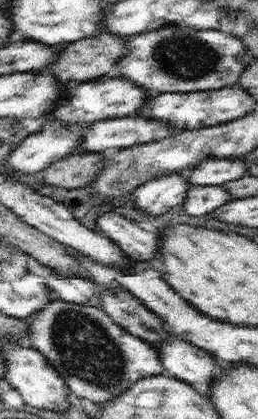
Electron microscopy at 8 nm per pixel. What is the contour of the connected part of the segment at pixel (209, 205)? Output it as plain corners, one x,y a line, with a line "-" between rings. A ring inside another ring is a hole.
191,185
185,197
182,208
192,216
205,215
221,207
225,201
229,201
229,195
221,187
203,187
203,185

